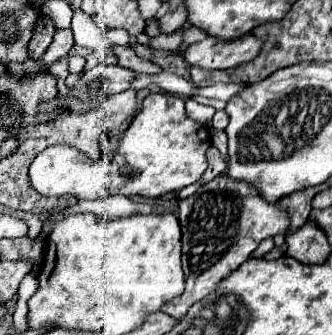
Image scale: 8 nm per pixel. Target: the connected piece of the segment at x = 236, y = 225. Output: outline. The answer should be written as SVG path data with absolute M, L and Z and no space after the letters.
M222 173L214 181L198 187L194 195L180 201L178 221L182 229L182 269L186 275L186 291L160 307L162 313L174 319L182 319L192 303L198 303L214 291L226 275L236 271L250 257L260 241L286 233L290 217L276 203L260 201L250 183L234 183L232 179L226 179L226 173Z

